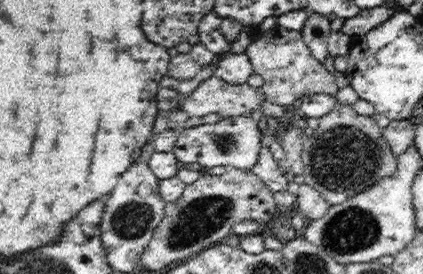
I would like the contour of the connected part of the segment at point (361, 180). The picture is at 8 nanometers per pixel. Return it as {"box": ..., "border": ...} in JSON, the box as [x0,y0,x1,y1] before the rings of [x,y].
{"box":[302,101,398,205],"border":[[[339,101],[329,113],[319,118],[313,134],[304,140],[302,161],[304,183],[314,187],[330,205],[347,201],[381,178],[393,175],[398,167],[398,158],[382,137],[382,132],[375,129],[374,119],[359,115],[354,104]]]}

